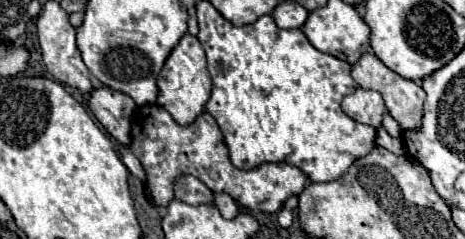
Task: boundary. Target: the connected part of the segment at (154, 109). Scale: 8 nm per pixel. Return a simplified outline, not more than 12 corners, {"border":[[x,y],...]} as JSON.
{"border":[[135,109],[131,151],[155,207],[199,177],[239,207],[277,213],[307,183],[289,163],[237,171],[209,113],[181,127]]}

